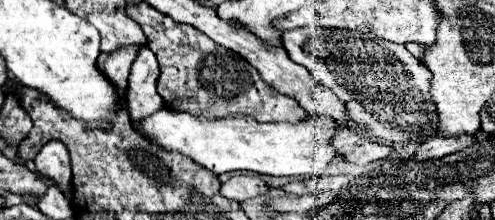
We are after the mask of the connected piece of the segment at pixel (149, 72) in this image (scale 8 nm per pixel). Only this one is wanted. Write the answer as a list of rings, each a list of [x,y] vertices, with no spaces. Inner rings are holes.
[[[142,47],[128,77],[128,111],[132,121],[140,121],[164,107],[164,99],[156,91],[158,75],[160,69],[154,53],[148,47]]]

